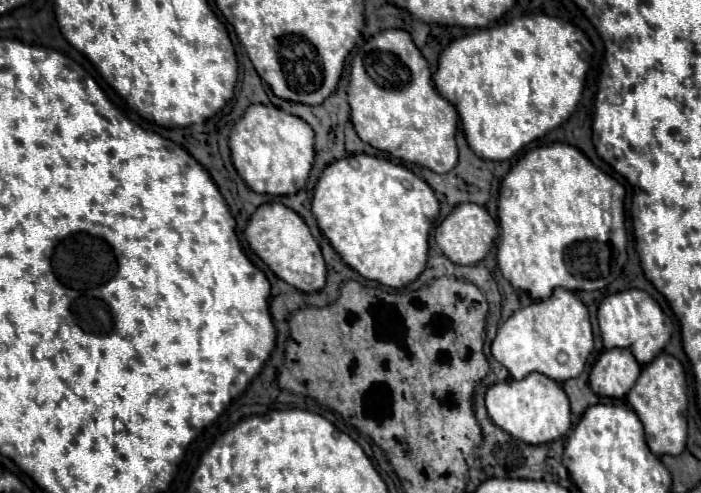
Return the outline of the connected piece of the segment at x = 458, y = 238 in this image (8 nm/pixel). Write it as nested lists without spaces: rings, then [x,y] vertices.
[[[459,204],[459,206],[455,206],[453,212],[435,230],[435,242],[443,250],[443,254],[451,262],[463,264],[463,266],[471,266],[471,264],[481,262],[485,258],[485,254],[489,252],[495,236],[497,236],[497,224],[489,216],[489,212],[479,204]]]

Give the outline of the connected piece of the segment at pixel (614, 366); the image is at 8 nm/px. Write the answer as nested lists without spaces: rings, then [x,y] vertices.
[[[613,348],[605,350],[593,364],[589,384],[599,396],[623,398],[631,390],[639,374],[641,364],[637,364],[631,352],[627,348]]]

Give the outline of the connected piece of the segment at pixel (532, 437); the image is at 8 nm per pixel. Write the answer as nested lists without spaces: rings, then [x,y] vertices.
[[[531,372],[523,380],[507,380],[493,384],[485,394],[485,404],[491,420],[511,436],[527,444],[547,444],[565,436],[571,426],[571,408],[565,390],[551,378]]]

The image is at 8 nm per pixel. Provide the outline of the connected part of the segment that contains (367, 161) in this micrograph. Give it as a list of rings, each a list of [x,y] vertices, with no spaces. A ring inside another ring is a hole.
[[[351,154],[347,158],[331,162],[323,170],[313,190],[311,210],[325,238],[353,270],[357,270],[367,280],[375,280],[391,288],[401,288],[413,282],[425,268],[429,250],[429,230],[435,218],[439,216],[439,200],[431,186],[423,178],[415,176],[409,168],[395,164],[387,158]]]

